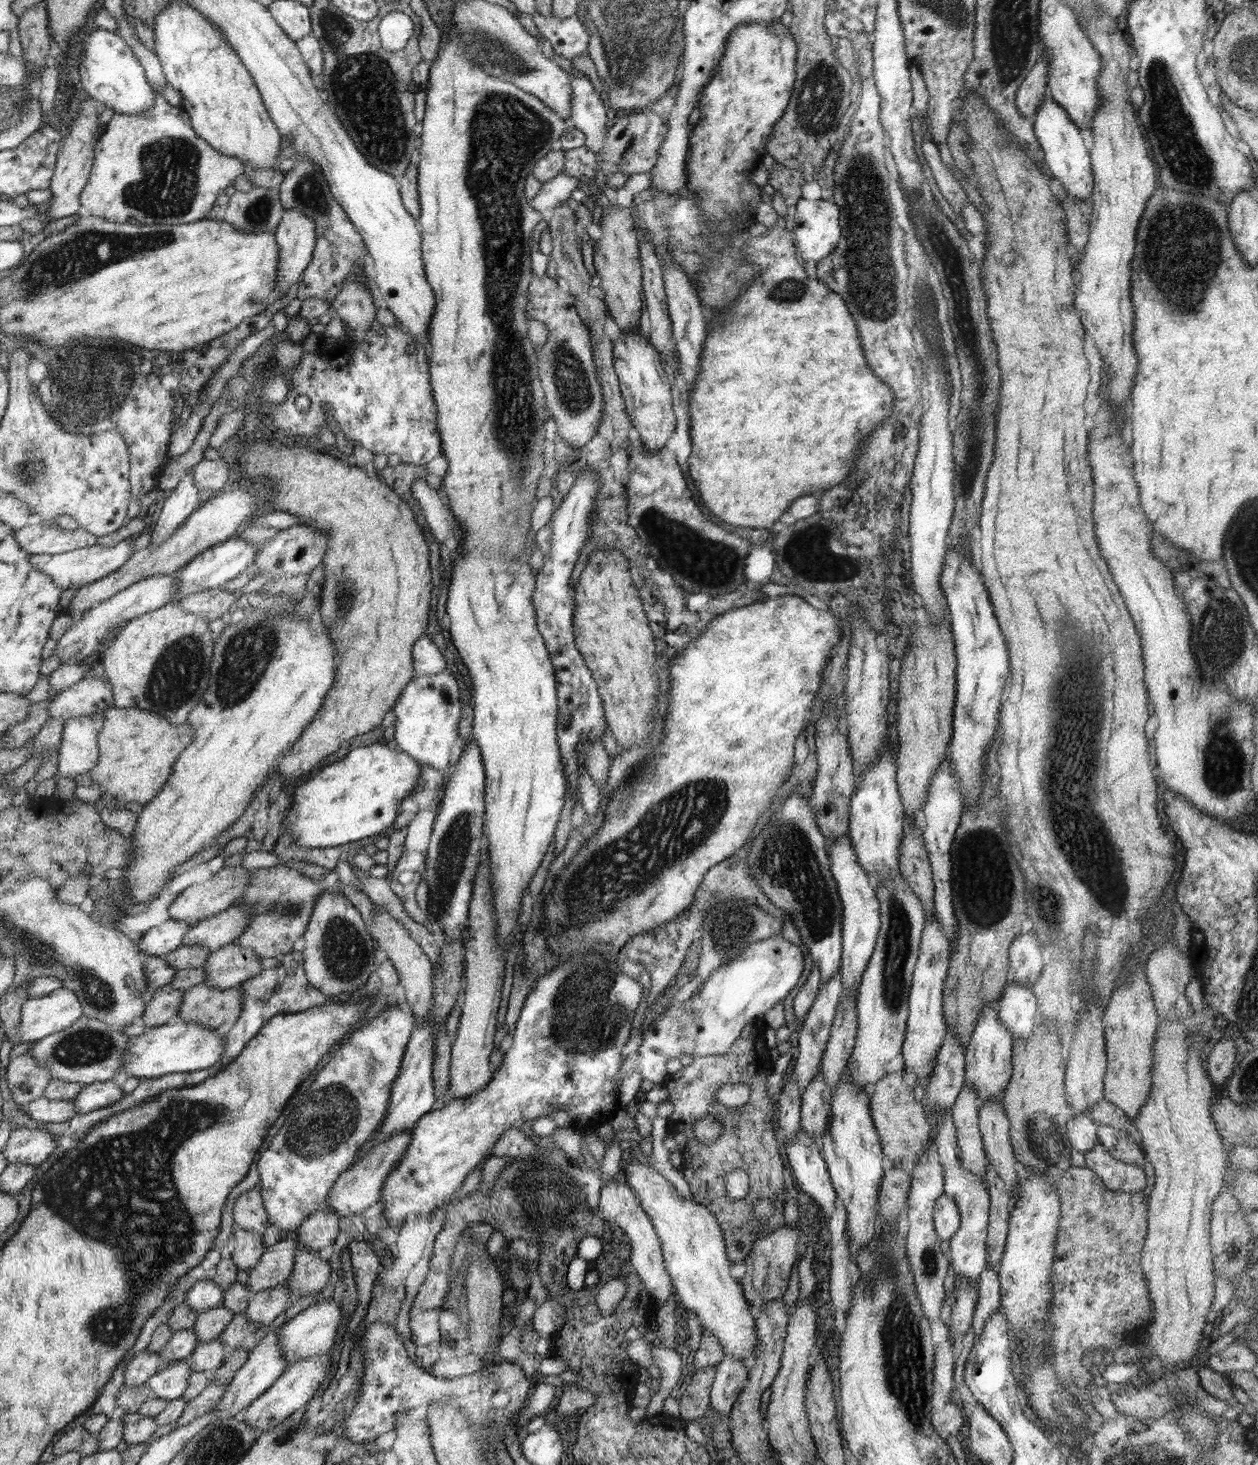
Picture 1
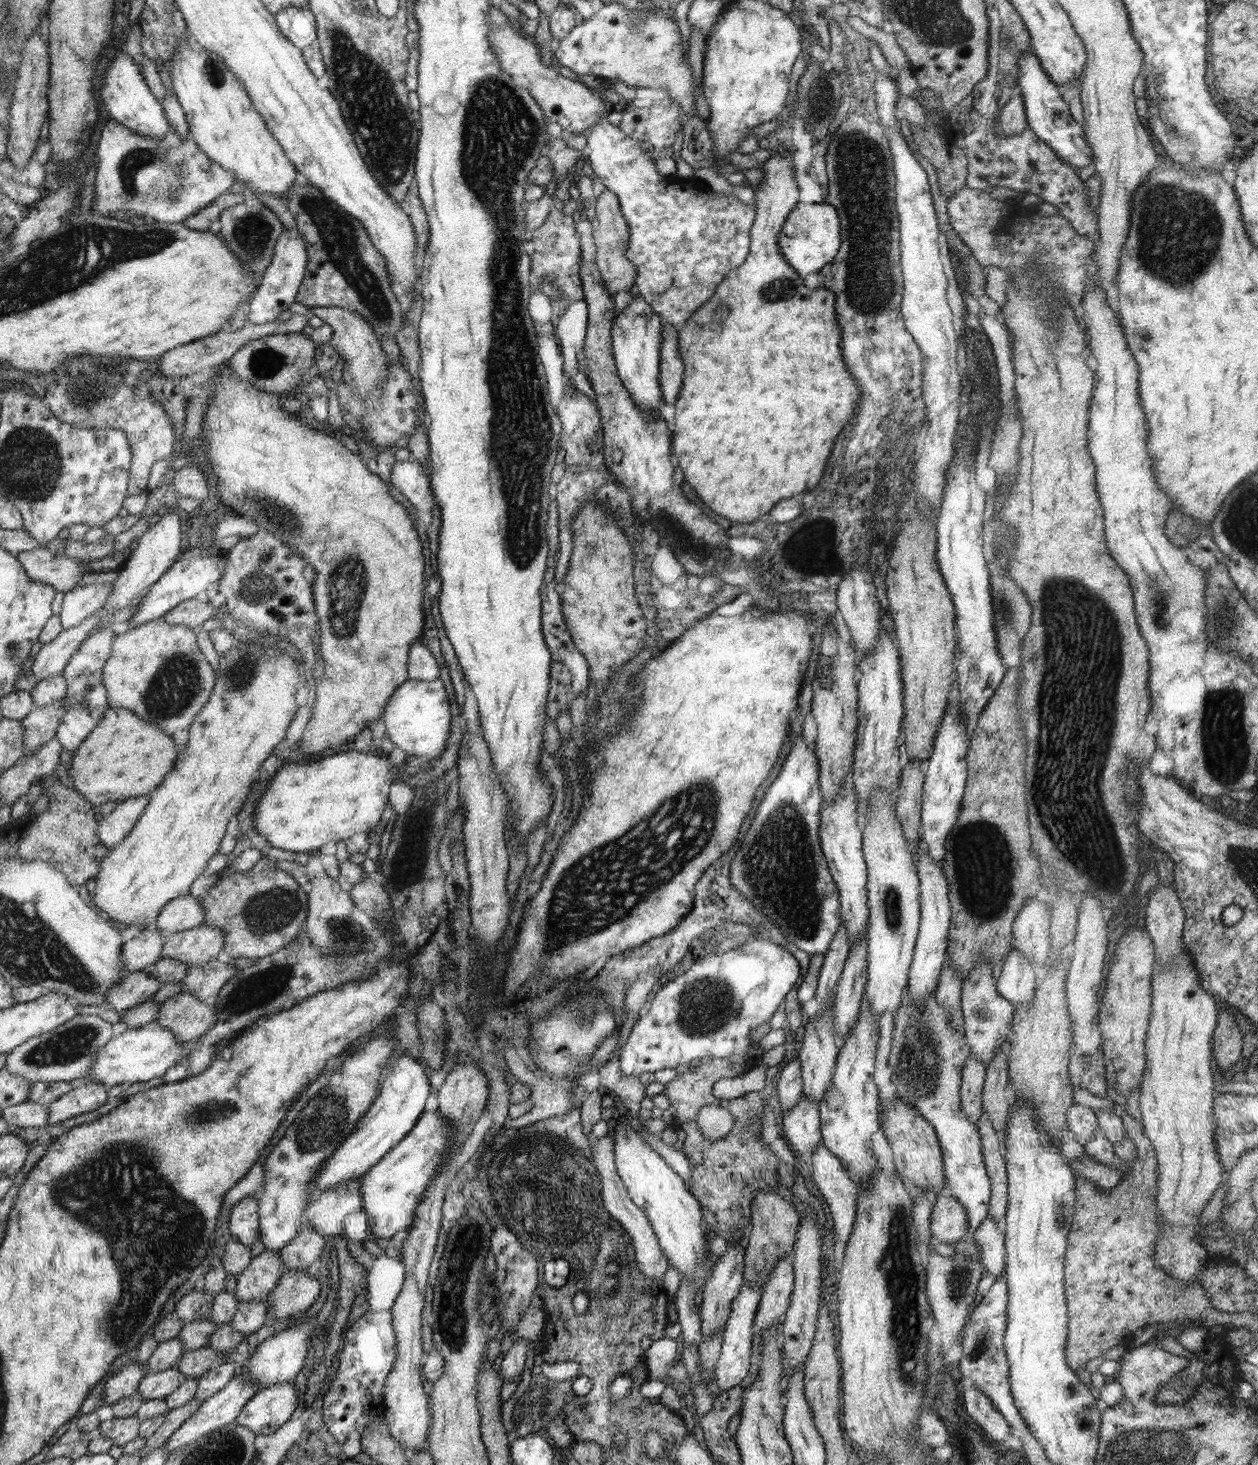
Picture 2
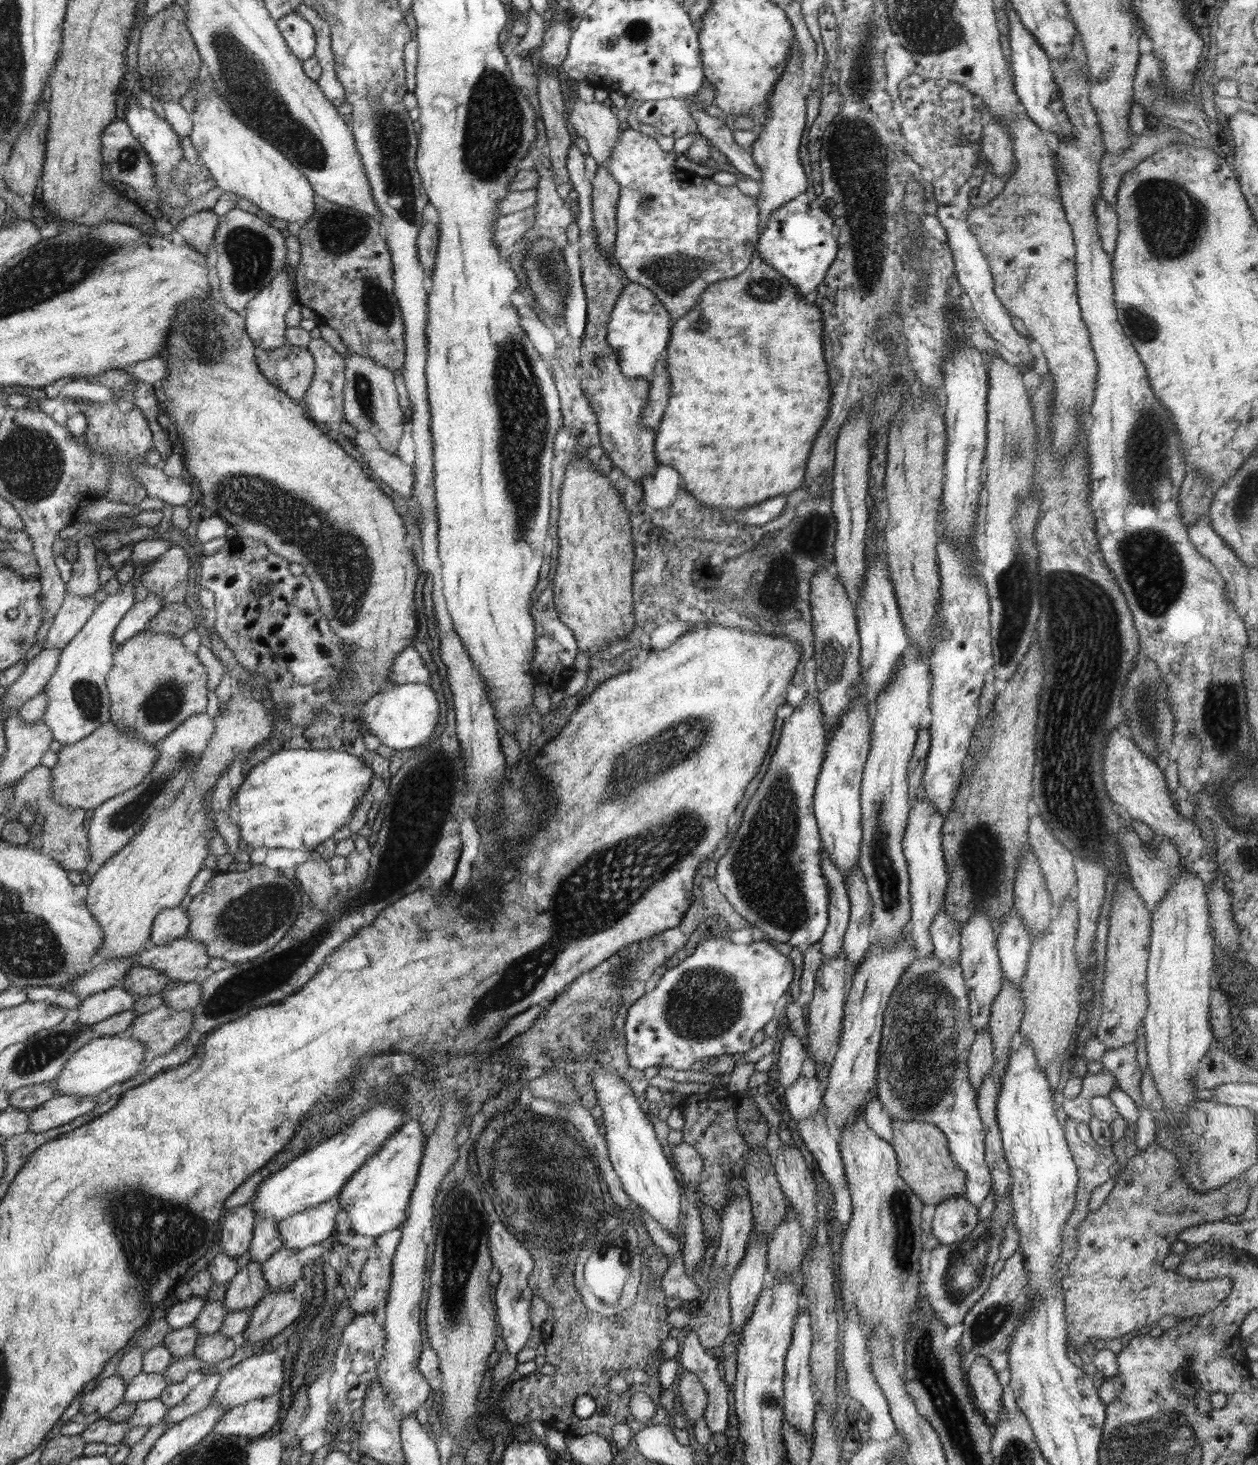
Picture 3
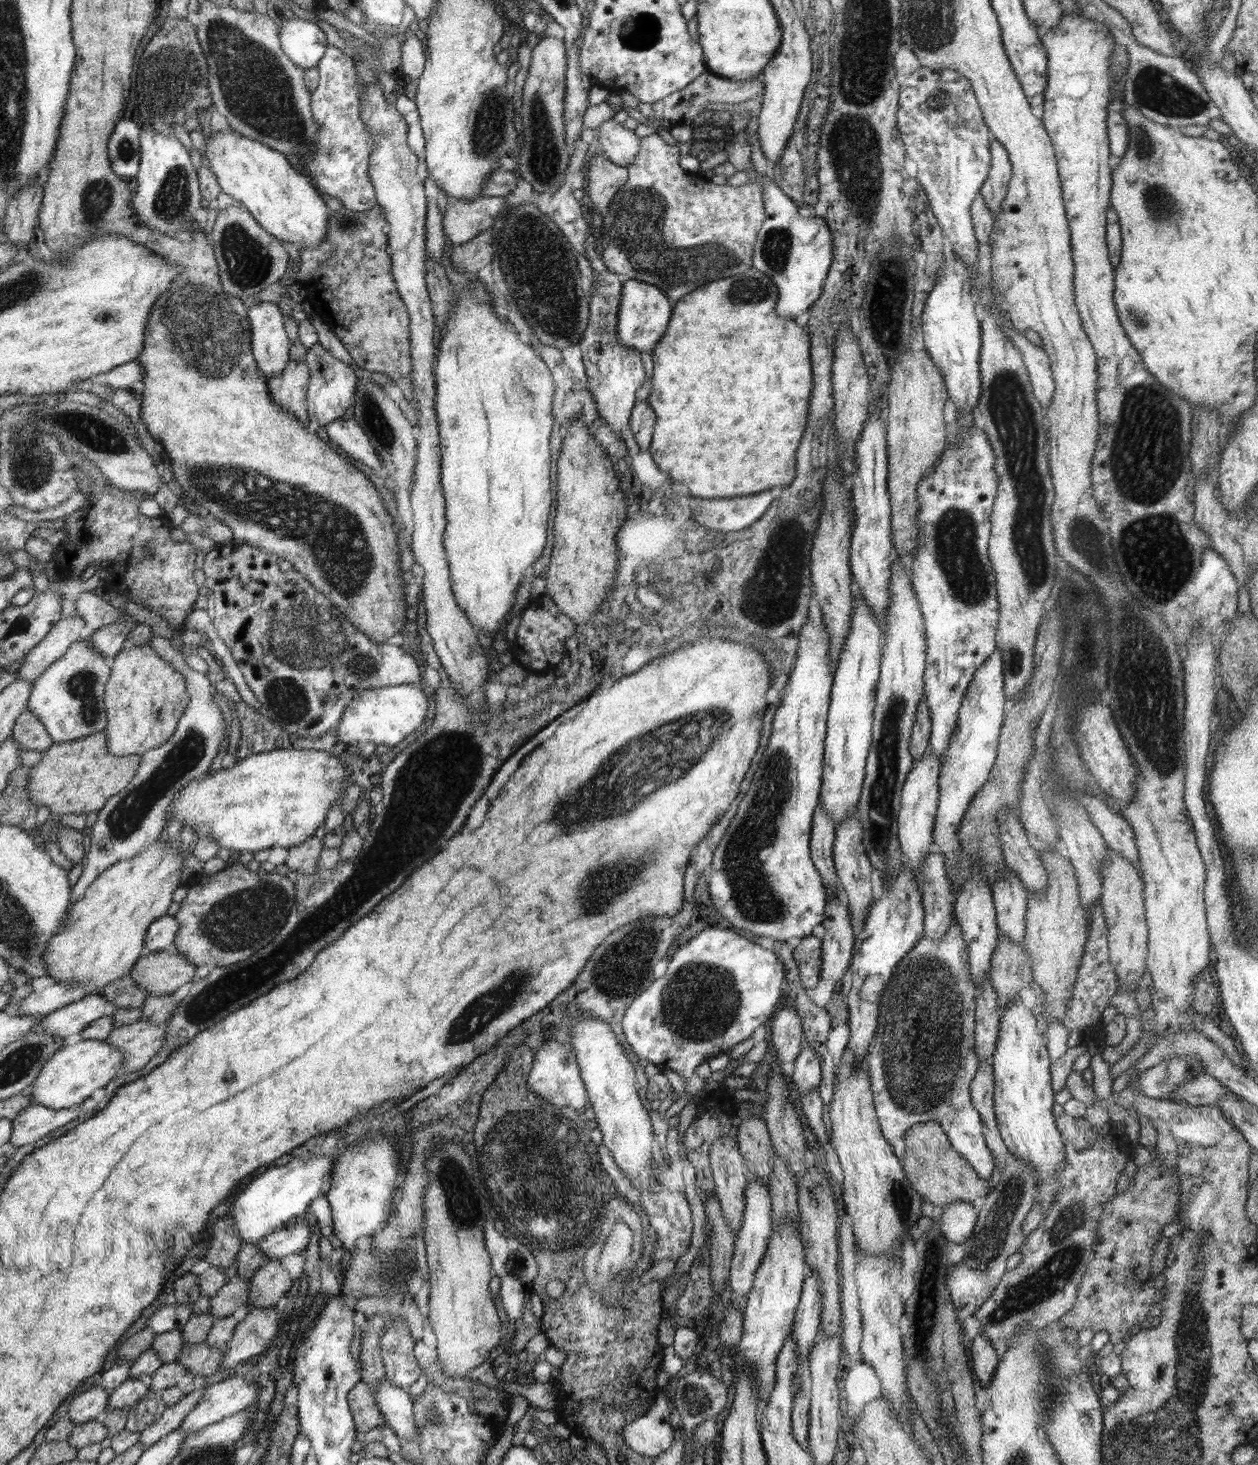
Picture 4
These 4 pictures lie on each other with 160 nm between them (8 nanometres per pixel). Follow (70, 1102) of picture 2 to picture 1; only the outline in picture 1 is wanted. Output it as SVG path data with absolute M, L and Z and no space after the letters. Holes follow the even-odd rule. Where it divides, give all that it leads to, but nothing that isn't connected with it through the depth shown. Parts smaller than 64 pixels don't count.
M112 1080L93 1082L83 1085L76 1098L73 1098L73 1103L78 1114L89 1114L114 1104L124 1095L126 1095L125 1092Z

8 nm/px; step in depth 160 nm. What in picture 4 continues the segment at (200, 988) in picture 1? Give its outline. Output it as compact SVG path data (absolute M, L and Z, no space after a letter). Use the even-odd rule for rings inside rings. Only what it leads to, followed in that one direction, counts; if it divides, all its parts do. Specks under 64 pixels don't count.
M140 1018L134 1024L116 1026L105 1042L122 1051L125 1056L122 1075L127 1076L129 1072L146 1068L157 1057L167 1040L166 1036L168 1031L165 1025Z

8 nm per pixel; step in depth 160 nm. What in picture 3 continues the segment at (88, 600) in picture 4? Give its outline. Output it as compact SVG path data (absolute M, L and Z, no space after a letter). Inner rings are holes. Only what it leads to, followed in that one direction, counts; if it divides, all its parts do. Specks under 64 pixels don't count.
M84 537L79 540L79 562L72 564L72 576L65 584L67 594L77 594L78 596L93 596L99 589L100 572L95 562L98 551L93 537Z

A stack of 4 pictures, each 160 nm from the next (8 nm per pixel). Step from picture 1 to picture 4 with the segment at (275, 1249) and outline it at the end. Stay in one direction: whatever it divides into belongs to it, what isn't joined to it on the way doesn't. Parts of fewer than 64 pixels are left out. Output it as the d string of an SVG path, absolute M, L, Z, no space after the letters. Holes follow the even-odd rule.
M234 1275L230 1278L220 1290L220 1292L211 1297L209 1313L216 1319L224 1318L234 1314L234 1311L240 1306L248 1305L248 1293L249 1293L249 1278L242 1278L241 1276Z

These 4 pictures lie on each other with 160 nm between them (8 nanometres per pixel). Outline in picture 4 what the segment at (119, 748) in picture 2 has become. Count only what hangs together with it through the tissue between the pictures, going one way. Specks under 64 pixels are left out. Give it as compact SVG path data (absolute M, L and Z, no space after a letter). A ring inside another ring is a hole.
M104 730L89 737L61 743L52 743L43 753L42 759L32 767L29 774L28 794L36 804L47 806L51 814L84 814L99 811L106 801L118 796L126 785L136 777L141 755L118 756L108 750L107 734Z

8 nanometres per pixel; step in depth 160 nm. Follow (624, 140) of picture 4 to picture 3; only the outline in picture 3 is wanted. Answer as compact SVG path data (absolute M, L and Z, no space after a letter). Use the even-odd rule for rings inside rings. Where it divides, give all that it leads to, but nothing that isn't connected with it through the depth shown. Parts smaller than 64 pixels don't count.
M574 91L569 92L568 98L564 97L564 104L570 130L575 136L586 138L589 154L603 166L611 158L612 149L623 131L616 110L595 101L585 104Z

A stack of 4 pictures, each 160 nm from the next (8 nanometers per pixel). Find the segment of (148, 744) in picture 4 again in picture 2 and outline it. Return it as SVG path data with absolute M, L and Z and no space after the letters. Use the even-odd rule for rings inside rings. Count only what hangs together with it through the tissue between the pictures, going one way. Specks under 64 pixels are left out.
M159 618L140 626L119 629L113 640L113 656L104 668L104 683L109 693L109 707L127 709L134 714L156 723L158 727L170 735L178 730L186 730L193 724L197 715L205 709L205 704L217 682L212 666L200 652L196 644L196 636L192 630L179 624L165 622Z

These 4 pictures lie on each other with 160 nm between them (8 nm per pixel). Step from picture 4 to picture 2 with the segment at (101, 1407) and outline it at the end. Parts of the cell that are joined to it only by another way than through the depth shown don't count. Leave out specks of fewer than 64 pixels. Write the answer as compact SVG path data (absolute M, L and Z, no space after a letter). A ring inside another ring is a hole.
M129 1361L123 1366L120 1373L106 1380L104 1384L104 1405L114 1406L114 1403L138 1392L140 1381L144 1378L143 1368L137 1361Z

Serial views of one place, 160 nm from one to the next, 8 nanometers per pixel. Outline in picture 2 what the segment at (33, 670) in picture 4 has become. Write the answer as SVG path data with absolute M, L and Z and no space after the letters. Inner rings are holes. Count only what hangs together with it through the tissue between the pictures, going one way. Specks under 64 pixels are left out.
M92 583L64 593L60 620L63 630L74 628L85 618L97 614L112 592L113 583Z

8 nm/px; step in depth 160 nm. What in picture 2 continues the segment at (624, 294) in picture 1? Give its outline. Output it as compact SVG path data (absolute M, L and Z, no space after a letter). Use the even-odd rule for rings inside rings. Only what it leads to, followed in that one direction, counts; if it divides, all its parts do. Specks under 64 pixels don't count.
M598 188L595 198L595 219L591 221L592 234L596 245L596 266L600 270L601 279L605 282L607 289L614 297L620 290L634 293L636 268L626 258L625 252L630 241L630 230L627 220L622 214L618 197L606 188Z

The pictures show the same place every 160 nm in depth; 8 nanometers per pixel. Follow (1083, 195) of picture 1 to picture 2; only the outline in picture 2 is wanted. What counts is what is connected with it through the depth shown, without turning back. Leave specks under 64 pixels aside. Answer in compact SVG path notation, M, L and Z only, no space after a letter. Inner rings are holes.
M1030 48L1018 61L1018 86L1022 91L1022 106L1025 108L1029 128L1036 133L1052 150L1059 159L1066 161L1076 170L1088 166L1093 156L1093 150L1085 139L1085 130L1076 122L1070 113L1070 107L1060 96L1059 88L1050 80L1042 68L1041 62Z

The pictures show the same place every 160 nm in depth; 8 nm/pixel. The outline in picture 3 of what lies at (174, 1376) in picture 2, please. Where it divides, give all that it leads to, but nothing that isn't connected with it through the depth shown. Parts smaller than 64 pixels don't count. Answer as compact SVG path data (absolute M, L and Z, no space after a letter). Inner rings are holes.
M140 1373L126 1383L128 1386L126 1386L124 1402L138 1404L146 1400L160 1399L162 1390L171 1382L165 1373Z

